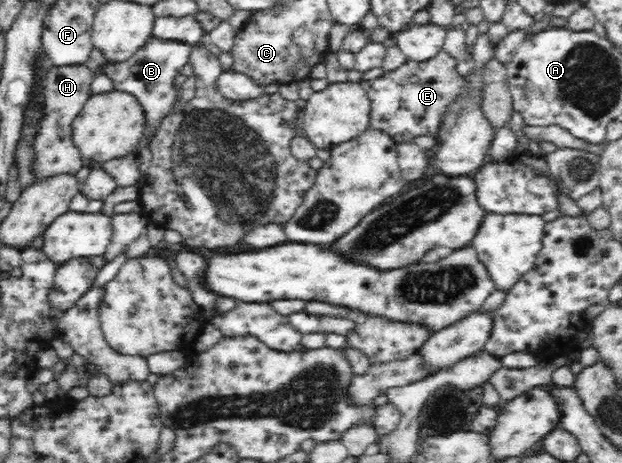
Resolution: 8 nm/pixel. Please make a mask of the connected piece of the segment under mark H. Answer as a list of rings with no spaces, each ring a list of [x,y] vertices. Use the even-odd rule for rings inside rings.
[[[85,63],[49,66],[45,81],[44,117],[39,134],[34,140],[36,152],[36,167],[34,169],[38,173],[38,178],[62,171],[77,173],[82,168],[82,157],[71,138],[71,120],[81,110],[87,99],[93,95],[90,85],[96,75],[95,71],[89,69]]]

